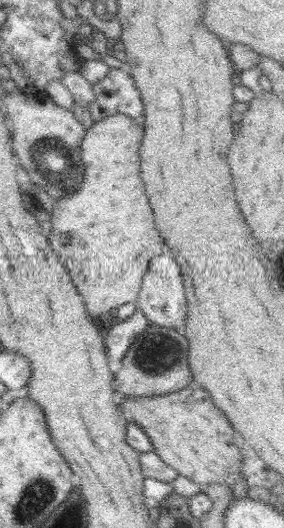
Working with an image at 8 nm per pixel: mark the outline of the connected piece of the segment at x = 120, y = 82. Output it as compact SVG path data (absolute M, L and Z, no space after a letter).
M109 69L108 75L92 84L96 100L87 109L94 122L112 115L126 115L141 121L144 103L127 69Z

